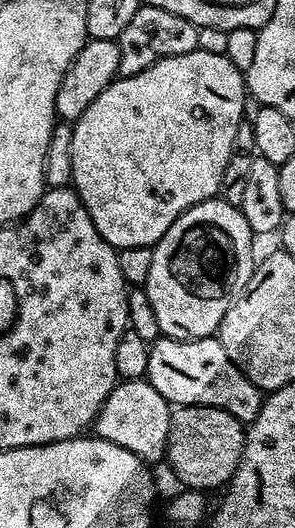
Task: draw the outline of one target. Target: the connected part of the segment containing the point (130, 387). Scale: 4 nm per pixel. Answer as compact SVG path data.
M146 378L124 379L116 382L109 397L105 397L105 405L101 405L97 413L93 431L98 438L113 441L113 445L121 445L145 461L162 460L167 453L172 410L172 404L161 397Z

